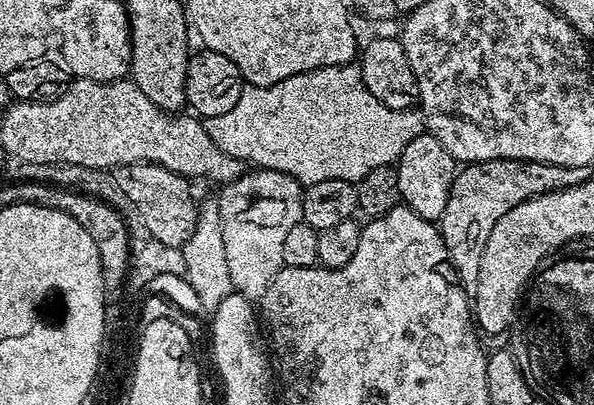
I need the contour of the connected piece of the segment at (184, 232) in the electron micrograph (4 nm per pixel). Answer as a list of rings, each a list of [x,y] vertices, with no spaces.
[[[136,162],[130,166],[119,166],[116,167],[115,173],[119,180],[119,188],[123,188],[127,200],[131,200],[131,204],[135,204],[136,210],[139,211],[139,216],[143,216],[143,224],[152,238],[159,240],[159,244],[178,248],[184,246],[187,240],[191,240],[191,232],[195,232],[199,206],[196,201],[193,203],[193,190],[189,187],[192,186],[190,179],[162,166],[156,166],[153,162]]]

